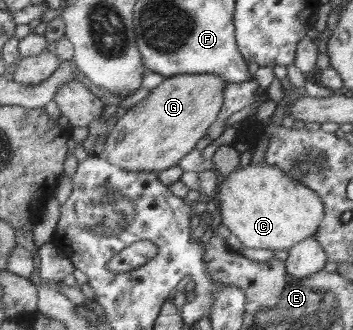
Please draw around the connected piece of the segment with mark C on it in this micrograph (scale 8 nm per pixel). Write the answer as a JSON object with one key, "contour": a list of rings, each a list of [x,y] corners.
{"contour":[[[265,162],[247,164],[243,168],[235,168],[218,183],[214,199],[218,202],[221,223],[245,248],[267,248],[267,250],[287,250],[293,244],[307,237],[313,237],[323,216],[321,199],[306,186],[289,178],[279,168],[271,168]]]}

